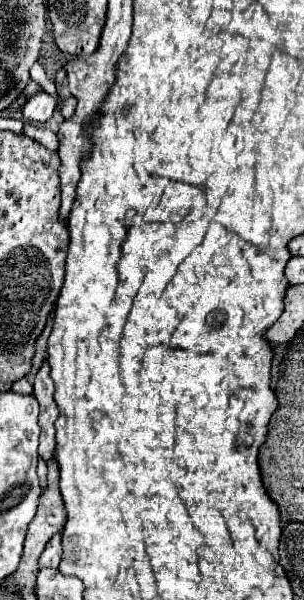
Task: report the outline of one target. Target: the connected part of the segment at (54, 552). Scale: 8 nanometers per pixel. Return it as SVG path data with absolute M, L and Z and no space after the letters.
M62 531L48 541L40 557L40 567L58 567L60 561L62 561Z

